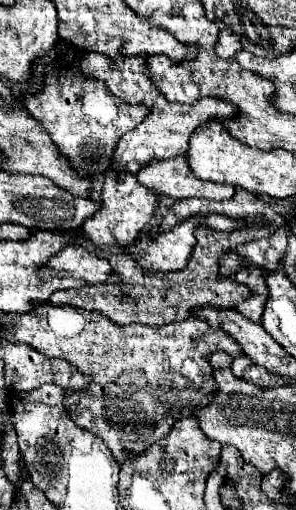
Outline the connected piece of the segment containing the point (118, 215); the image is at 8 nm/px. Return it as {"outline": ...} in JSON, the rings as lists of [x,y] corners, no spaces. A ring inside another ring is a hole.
{"outline":[[[106,172],[104,188],[102,188],[102,204],[106,204],[108,208],[98,210],[92,218],[88,218],[82,224],[82,234],[98,250],[104,250],[106,246],[130,246],[132,242],[136,242],[142,228],[150,222],[158,200],[156,200],[156,194],[148,192],[148,188],[138,186],[138,182],[132,174],[128,174],[128,172]]]}

